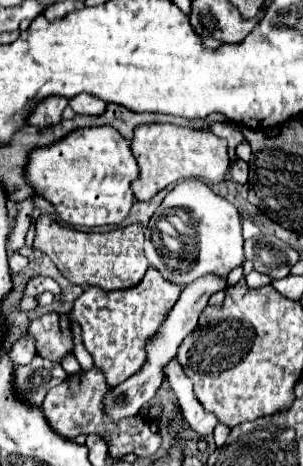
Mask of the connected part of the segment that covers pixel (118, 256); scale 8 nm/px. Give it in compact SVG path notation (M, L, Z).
M47 214L35 220L35 242L33 246L45 252L61 274L73 284L91 284L101 286L103 290L121 290L131 288L143 280L149 262L143 254L143 226L131 224L111 232L81 232L57 224Z

